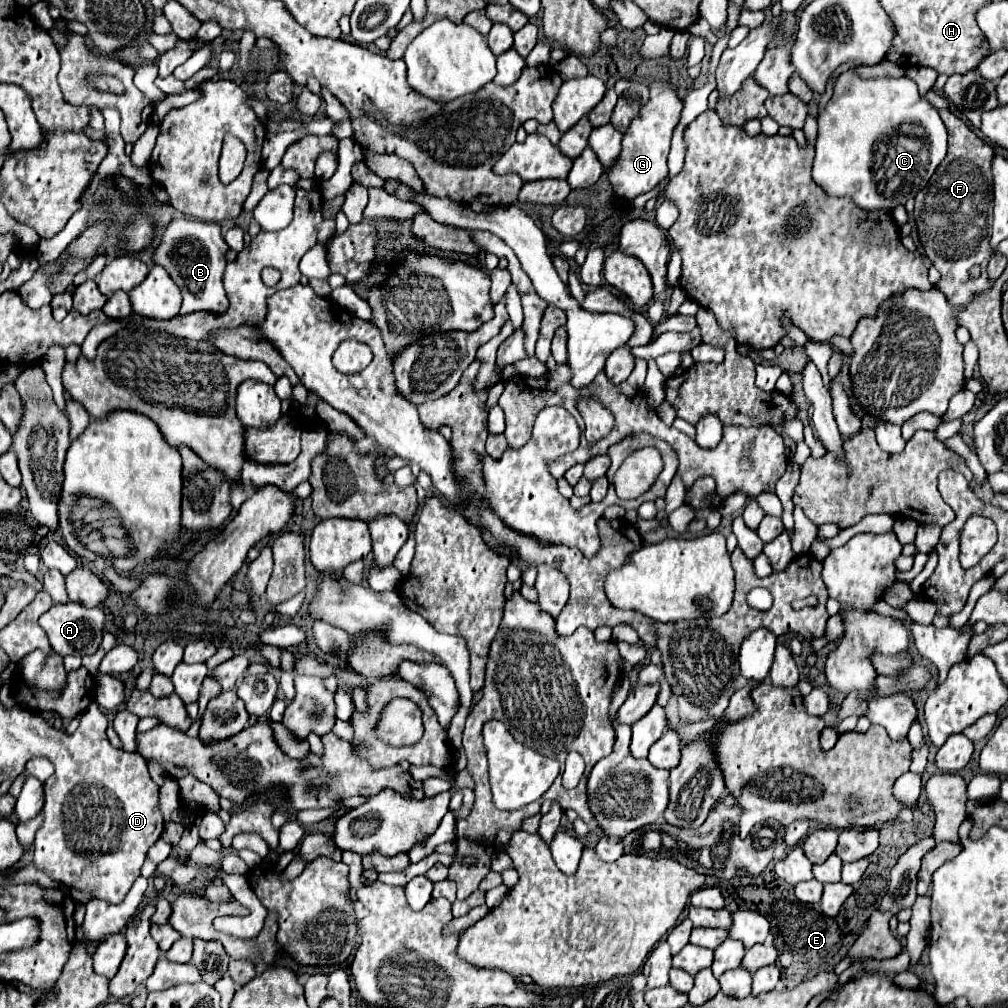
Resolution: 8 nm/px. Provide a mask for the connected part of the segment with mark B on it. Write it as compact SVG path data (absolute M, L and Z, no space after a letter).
M180 218L174 220L166 230L162 244L154 252L154 262L164 266L172 280L180 286L182 290L182 314L192 314L192 312L214 312L222 314L228 308L228 298L222 286L222 274L226 268L226 254L228 246L220 234L220 226L214 222L202 222L202 220L188 220Z

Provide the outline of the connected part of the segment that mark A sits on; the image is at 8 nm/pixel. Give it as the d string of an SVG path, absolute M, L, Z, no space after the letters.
M66 602L66 604L54 604L48 612L44 612L38 620L42 630L48 636L50 648L62 656L76 654L76 656L86 656L94 654L102 642L102 630L104 630L104 612L100 608L86 608L76 602Z

